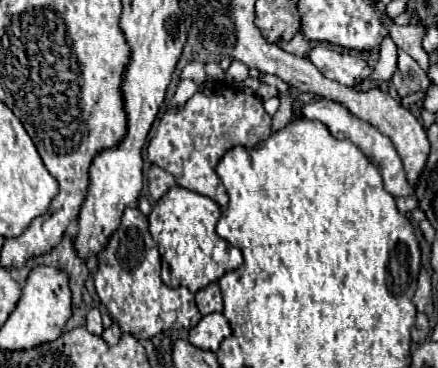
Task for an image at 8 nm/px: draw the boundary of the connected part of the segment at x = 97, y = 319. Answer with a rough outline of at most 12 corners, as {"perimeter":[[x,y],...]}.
{"perimeter":[[91,308],[87,314],[87,330],[101,334],[101,314],[99,308]]}

